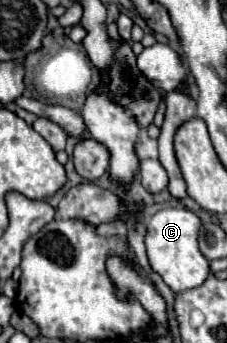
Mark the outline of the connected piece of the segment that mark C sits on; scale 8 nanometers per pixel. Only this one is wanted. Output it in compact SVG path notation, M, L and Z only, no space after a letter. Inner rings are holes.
M181 207L159 209L147 223L145 245L147 245L149 263L175 293L199 287L209 277L209 261L201 255L197 243L199 229L201 229L201 219L193 211Z

